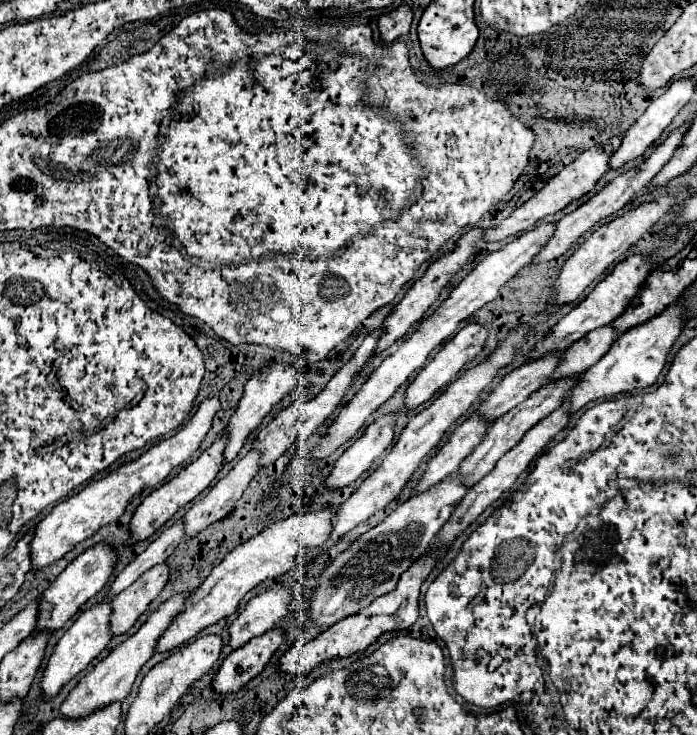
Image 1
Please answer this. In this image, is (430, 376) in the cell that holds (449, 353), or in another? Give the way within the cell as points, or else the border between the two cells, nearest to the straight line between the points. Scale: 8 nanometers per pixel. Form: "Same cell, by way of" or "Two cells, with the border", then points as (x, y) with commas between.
Same cell, by way of (439, 365)

